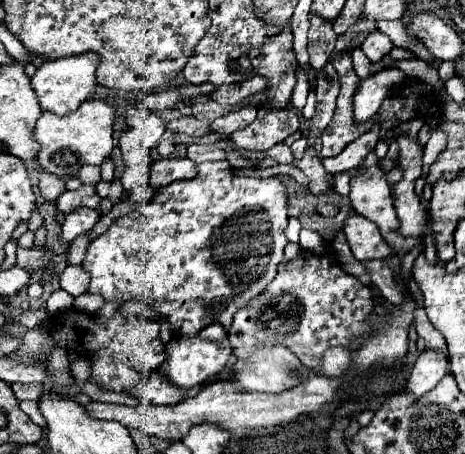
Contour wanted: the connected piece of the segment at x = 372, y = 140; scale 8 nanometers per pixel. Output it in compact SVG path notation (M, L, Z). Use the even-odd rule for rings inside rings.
M374 128L353 141L336 157L323 158L322 163L329 174L348 171L360 165L370 150L374 150L379 141L379 128Z

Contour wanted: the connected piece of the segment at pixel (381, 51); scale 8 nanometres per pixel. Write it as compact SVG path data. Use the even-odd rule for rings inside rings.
M372 31L366 39L364 39L364 43L362 43L362 51L366 53L366 57L372 61L372 63L376 63L376 61L380 61L384 55L388 55L390 51L392 51L392 41L390 41L390 37L386 37L384 33L380 33L380 31Z

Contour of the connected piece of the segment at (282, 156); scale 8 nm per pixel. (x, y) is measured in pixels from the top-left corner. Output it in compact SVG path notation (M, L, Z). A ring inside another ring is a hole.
M278 143L278 145L274 145L272 149L268 149L264 157L272 157L272 159L276 159L278 163L292 163L292 159L294 159L290 147L286 147L284 143Z

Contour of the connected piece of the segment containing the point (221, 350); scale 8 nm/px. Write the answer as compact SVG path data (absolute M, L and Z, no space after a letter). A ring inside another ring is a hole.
M212 323L204 327L196 337L180 337L180 341L172 339L168 343L168 365L164 365L160 373L166 375L166 379L170 379L172 383L184 389L192 389L194 385L200 385L208 377L222 371L230 355L232 355L232 347L228 343L226 329L220 323Z

